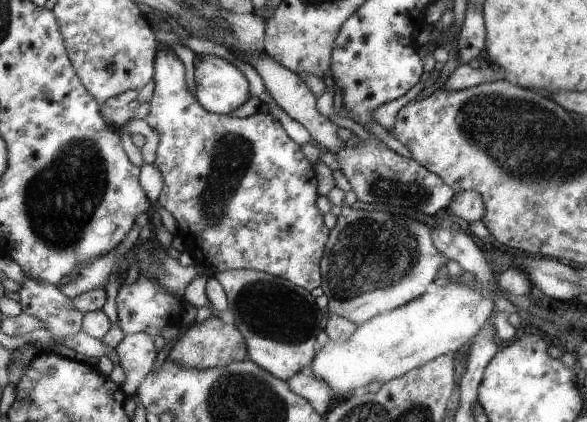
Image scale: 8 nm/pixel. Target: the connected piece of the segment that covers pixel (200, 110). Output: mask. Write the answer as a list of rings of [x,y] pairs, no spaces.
[[[161,45],[158,54],[156,54],[156,88],[154,96],[150,100],[149,114],[142,120],[150,124],[150,128],[154,128],[154,132],[158,134],[158,147],[156,148],[156,160],[152,166],[156,166],[162,174],[164,189],[158,196],[157,204],[164,207],[176,222],[178,222],[178,241],[191,252],[194,264],[204,266],[216,273],[228,271],[231,269],[253,269],[274,274],[279,278],[288,278],[289,282],[294,282],[298,287],[312,291],[314,288],[320,287],[322,278],[322,260],[327,243],[330,241],[328,236],[324,234],[322,222],[324,216],[322,212],[316,208],[316,200],[318,200],[318,178],[316,172],[312,168],[312,163],[302,154],[299,144],[296,144],[284,130],[282,123],[278,122],[272,114],[260,114],[256,111],[248,113],[248,118],[232,118],[232,116],[210,113],[205,110],[195,94],[189,91],[186,83],[186,69],[183,62],[177,57],[171,46]]]

